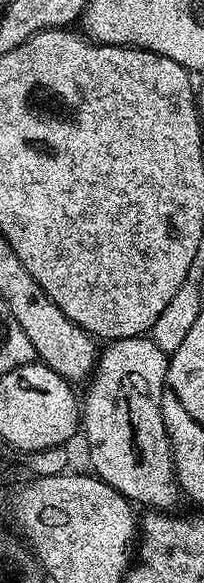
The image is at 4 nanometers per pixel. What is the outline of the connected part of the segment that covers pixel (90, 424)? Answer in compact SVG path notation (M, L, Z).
M147 335L135 336L134 338L122 338L121 340L111 341L108 348L99 353L94 369L94 375L91 377L90 385L92 388L88 392L88 397L82 400L82 437L88 443L88 460L92 463L91 471L99 476L102 482L114 486L114 490L121 492L127 500L132 501L133 505L141 506L145 504L148 510L172 510L179 500L182 500L180 483L176 481L176 464L172 460L172 443L168 440L168 431L162 418L162 394L164 393L164 379L168 369L168 356L163 352L154 341L148 340Z

